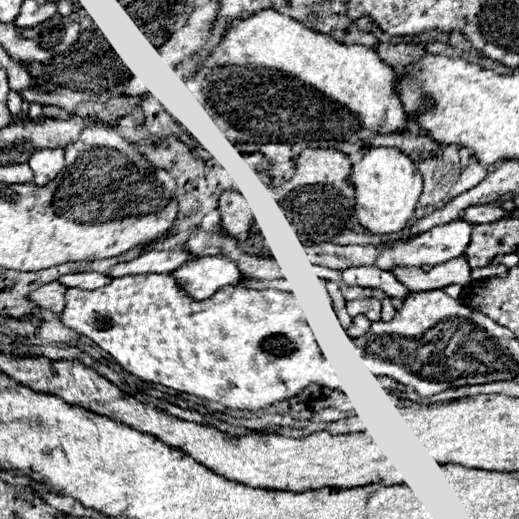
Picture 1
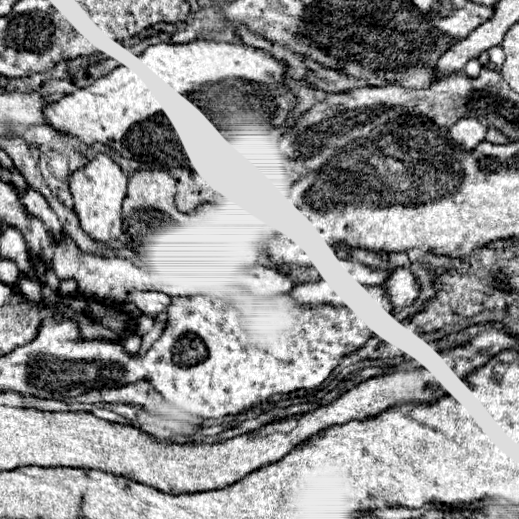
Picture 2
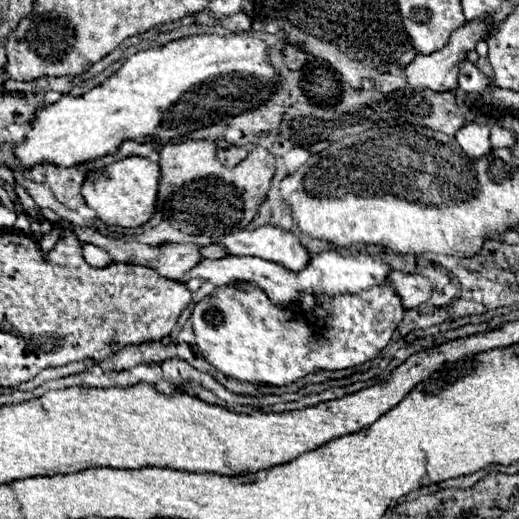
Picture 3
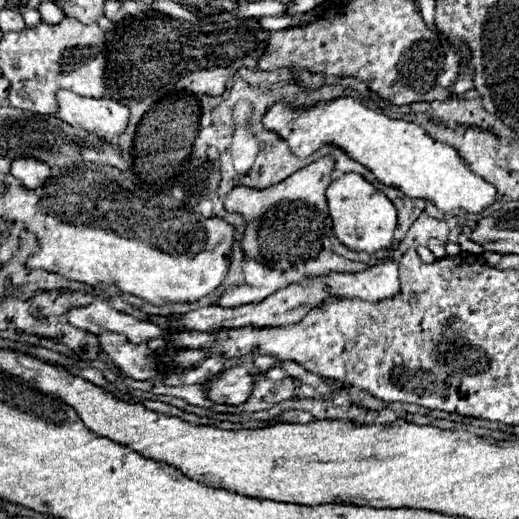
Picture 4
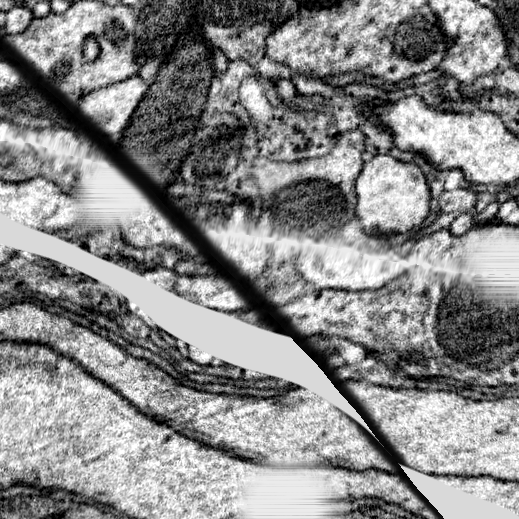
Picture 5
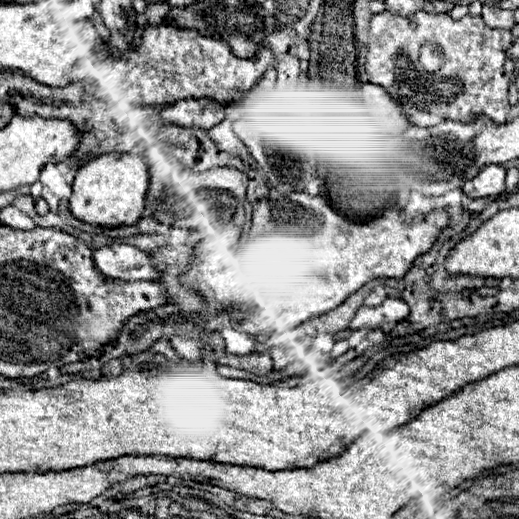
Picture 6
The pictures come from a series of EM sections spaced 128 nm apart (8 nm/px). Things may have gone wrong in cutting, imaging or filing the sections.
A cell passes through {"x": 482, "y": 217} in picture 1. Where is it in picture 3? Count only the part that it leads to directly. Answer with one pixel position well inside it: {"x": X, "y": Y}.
{"x": 173, "y": 260}

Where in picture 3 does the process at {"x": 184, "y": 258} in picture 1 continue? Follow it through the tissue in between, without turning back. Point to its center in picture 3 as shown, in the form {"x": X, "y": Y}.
{"x": 269, "y": 242}

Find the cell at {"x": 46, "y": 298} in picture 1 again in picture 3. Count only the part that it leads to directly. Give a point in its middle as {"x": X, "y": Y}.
{"x": 413, "y": 289}

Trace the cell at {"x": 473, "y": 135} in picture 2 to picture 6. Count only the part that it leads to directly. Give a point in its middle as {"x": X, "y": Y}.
{"x": 490, "y": 183}

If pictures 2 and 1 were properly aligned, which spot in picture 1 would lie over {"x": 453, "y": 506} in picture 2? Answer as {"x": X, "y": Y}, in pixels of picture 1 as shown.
{"x": 14, "y": 483}

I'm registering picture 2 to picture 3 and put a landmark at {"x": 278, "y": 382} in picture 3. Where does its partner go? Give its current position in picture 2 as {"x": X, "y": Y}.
{"x": 228, "y": 406}

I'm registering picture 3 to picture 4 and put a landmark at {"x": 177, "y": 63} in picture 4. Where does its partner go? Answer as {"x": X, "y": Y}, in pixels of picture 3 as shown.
{"x": 318, "y": 19}

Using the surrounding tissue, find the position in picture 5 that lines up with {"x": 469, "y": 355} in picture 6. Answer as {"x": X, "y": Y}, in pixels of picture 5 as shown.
{"x": 78, "y": 338}

